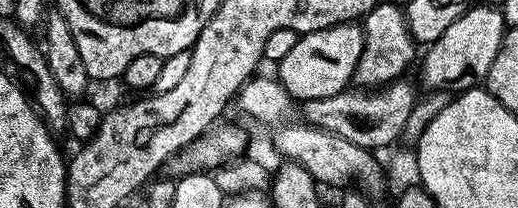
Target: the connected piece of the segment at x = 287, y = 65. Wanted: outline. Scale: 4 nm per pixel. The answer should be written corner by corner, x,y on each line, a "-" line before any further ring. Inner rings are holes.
358,22
338,23
329,29
308,31
300,34
297,45
277,65
277,78
291,98
334,100
335,96
348,90
355,78
357,61
361,59
363,29

